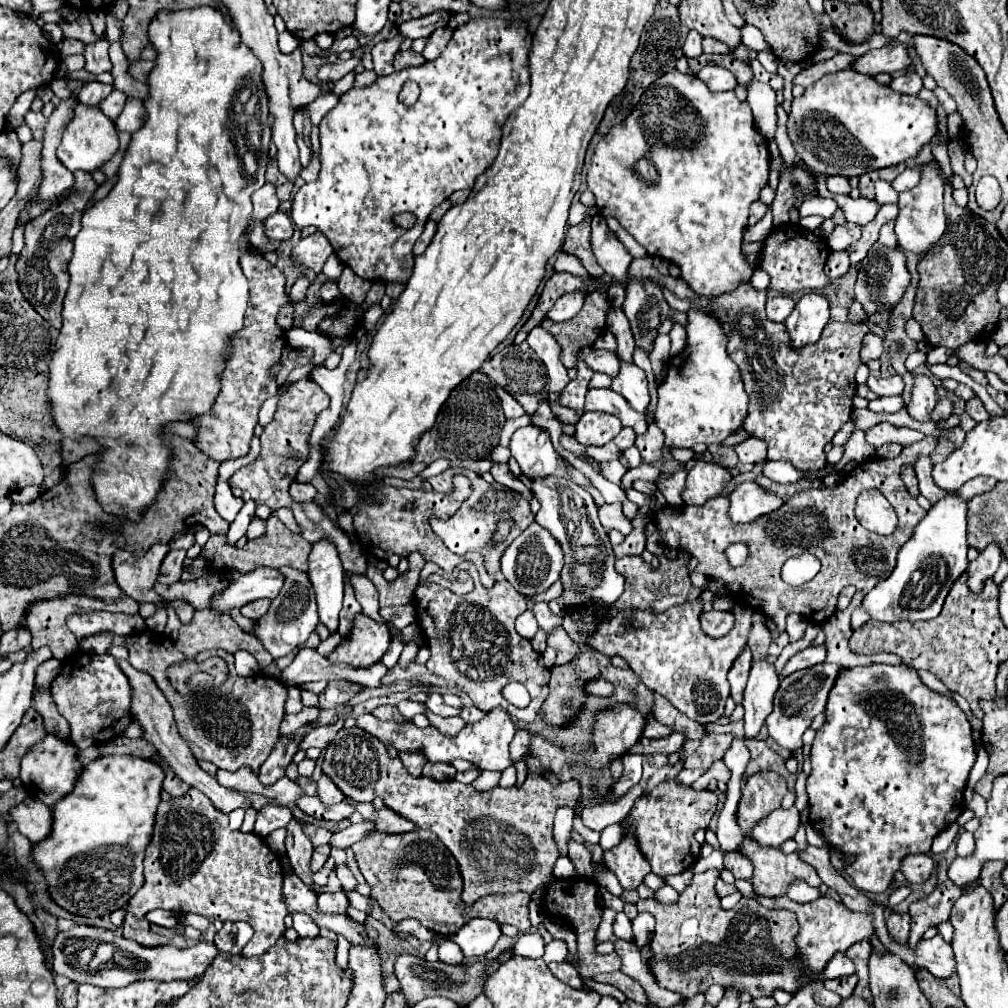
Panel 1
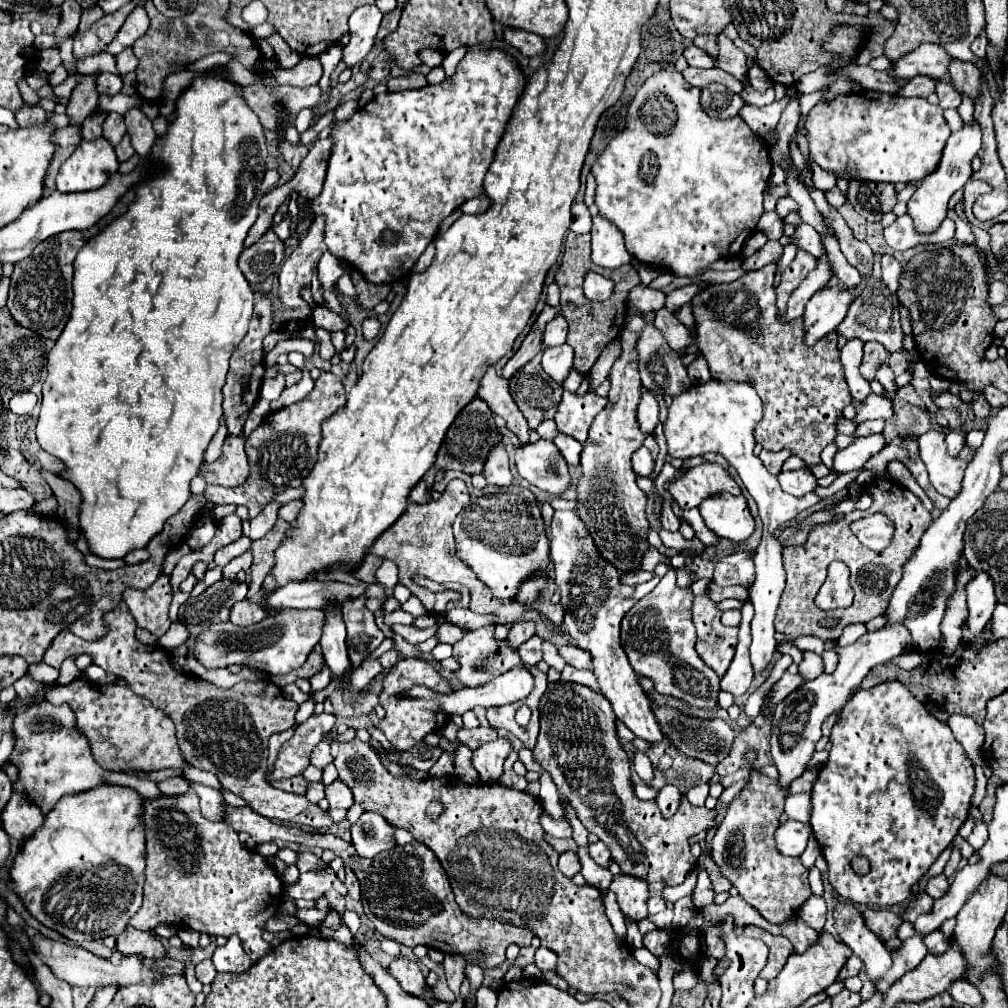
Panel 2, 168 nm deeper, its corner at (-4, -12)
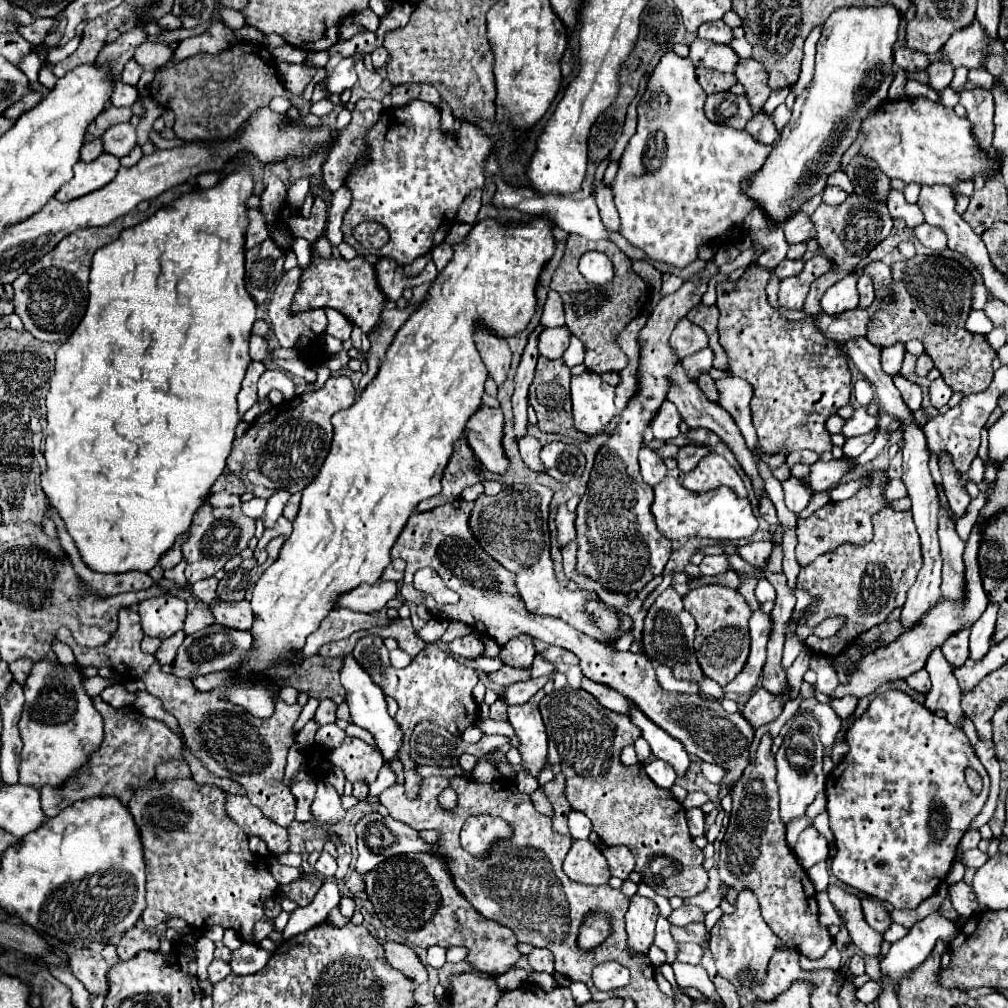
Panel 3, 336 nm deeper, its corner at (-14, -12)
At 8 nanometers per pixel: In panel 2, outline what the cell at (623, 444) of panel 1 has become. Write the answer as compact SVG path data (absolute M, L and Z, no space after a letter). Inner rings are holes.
M641 446L635 454L633 454L633 470L635 474L639 476L645 476L645 478L651 478L653 470L655 470L655 460L651 458L649 450L645 446Z

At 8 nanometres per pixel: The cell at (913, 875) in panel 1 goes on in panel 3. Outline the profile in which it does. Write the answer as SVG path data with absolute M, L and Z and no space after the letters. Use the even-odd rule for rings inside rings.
M957 882L957 884L951 884L951 886L947 888L947 892L949 892L949 900L953 902L955 910L957 910L961 916L971 918L971 916L977 914L979 906L977 906L977 902L975 902L975 894L973 894L971 886L967 886L965 882Z

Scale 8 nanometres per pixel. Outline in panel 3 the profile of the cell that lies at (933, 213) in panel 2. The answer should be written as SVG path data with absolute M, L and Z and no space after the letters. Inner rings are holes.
M965 90L959 94L959 104L967 110L967 120L971 122L973 138L977 140L981 150L987 150L993 142L993 96L987 90Z

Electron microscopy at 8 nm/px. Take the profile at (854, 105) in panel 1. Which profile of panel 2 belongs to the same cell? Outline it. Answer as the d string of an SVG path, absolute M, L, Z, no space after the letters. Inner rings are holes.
M859 92L835 98L831 104L819 102L807 116L807 140L811 160L823 170L843 176L845 180L873 180L873 182L919 182L937 168L945 142L951 130L943 118L943 108L929 104L925 98L905 98L899 94Z

